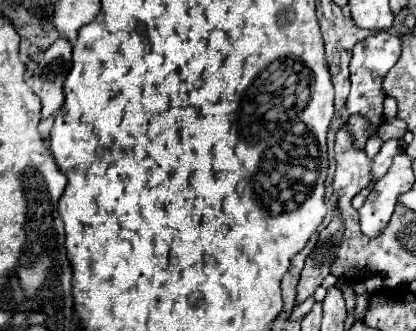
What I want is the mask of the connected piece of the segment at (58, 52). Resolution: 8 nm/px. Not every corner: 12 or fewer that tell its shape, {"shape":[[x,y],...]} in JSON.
{"shape":[[55,40],[33,74],[43,118],[63,106],[71,44]]}

